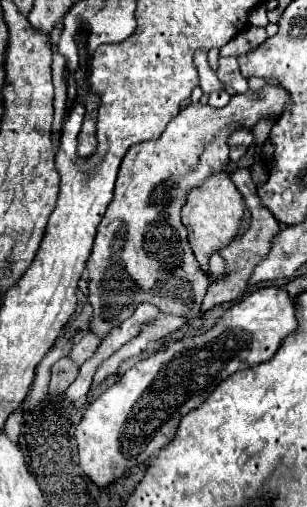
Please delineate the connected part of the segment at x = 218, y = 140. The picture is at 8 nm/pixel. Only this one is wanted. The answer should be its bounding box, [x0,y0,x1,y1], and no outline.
[87,83,291,339]

